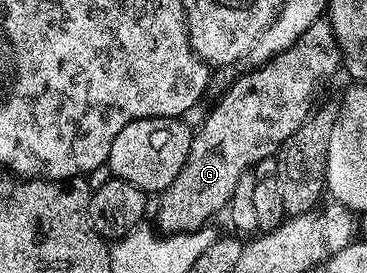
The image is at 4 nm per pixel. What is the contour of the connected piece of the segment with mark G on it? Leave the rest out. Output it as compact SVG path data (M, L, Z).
M319 20L314 24L310 24L310 28L306 28L306 32L302 32L302 34L298 36L298 40L294 40L294 44L290 44L290 48L286 48L284 52L274 56L270 61L262 63L261 66L245 69L245 74L238 75L237 78L229 84L228 91L217 100L216 107L205 116L204 123L201 124L200 130L198 126L198 129L193 133L190 152L186 156L186 164L182 164L182 172L178 172L178 176L174 176L172 183L159 195L160 211L156 214L157 220L160 221L161 227L159 226L159 229L163 231L164 234L180 234L183 230L199 230L201 226L205 225L205 223L210 220L208 218L218 213L219 210L221 213L221 211L227 207L230 196L234 196L234 187L236 187L242 175L256 168L252 166L258 165L263 158L271 159L276 151L280 149L280 145L290 136L294 136L294 132L297 128L302 125L303 122L307 121L310 111L314 106L312 101L316 98L316 89L318 89L335 70L339 71L341 66L340 49L336 43L334 32L327 21Z

